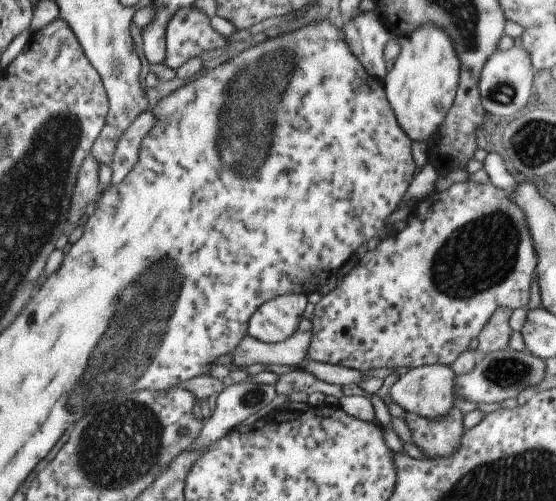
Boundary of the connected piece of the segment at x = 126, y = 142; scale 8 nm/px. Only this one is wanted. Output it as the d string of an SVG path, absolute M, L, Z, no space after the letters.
M144 111L125 131L118 141L112 162L112 185L117 185L133 169L139 157L144 137L152 130L157 118L152 111Z

